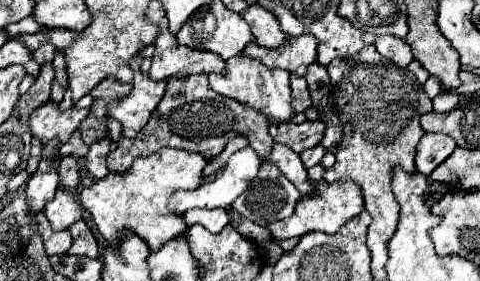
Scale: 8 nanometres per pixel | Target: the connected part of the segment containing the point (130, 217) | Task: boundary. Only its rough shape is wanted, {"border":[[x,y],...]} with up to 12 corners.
{"border":[[162,147],[82,189],[116,247],[120,231],[156,251],[186,231],[168,209],[202,183],[208,159]]}

